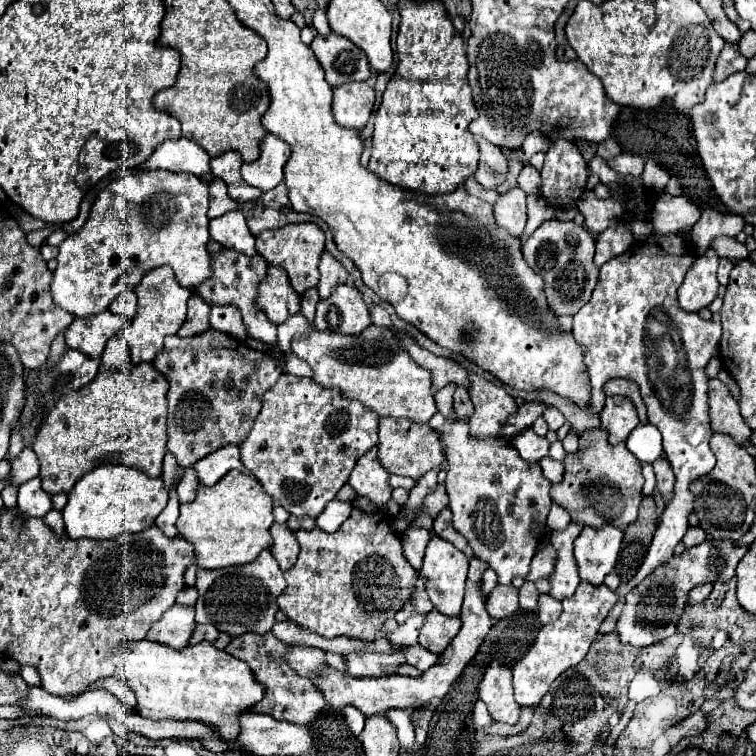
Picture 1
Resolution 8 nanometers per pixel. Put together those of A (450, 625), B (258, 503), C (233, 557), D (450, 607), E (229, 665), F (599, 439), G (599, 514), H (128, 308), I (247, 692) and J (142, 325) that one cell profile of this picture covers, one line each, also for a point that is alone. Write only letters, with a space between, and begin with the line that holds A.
A
B C
D
E I
F G
H
J

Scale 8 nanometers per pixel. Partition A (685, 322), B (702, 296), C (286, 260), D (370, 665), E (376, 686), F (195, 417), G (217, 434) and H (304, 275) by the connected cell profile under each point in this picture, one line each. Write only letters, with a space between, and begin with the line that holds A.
A
B
C H
D
E
F G

